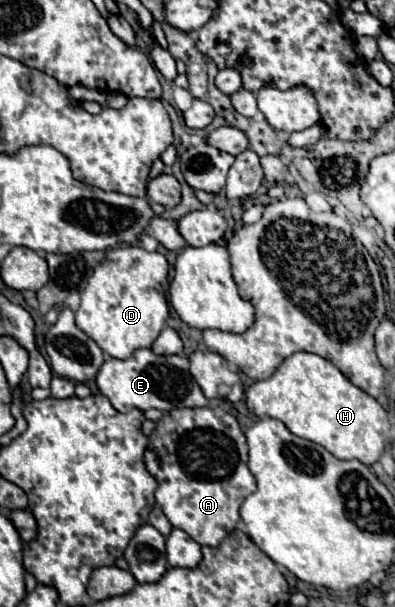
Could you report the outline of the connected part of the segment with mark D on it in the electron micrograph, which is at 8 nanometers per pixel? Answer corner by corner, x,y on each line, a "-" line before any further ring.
137,246
109,250
105,260
93,269
81,292
81,304
75,312
77,326
91,340
95,340
97,346
111,358
129,358
135,350
149,348
153,340
159,336
159,332
165,328
165,322
169,318
169,306
167,306
167,298
163,290
167,274
169,274
169,264
165,256
161,256
159,252
147,252

